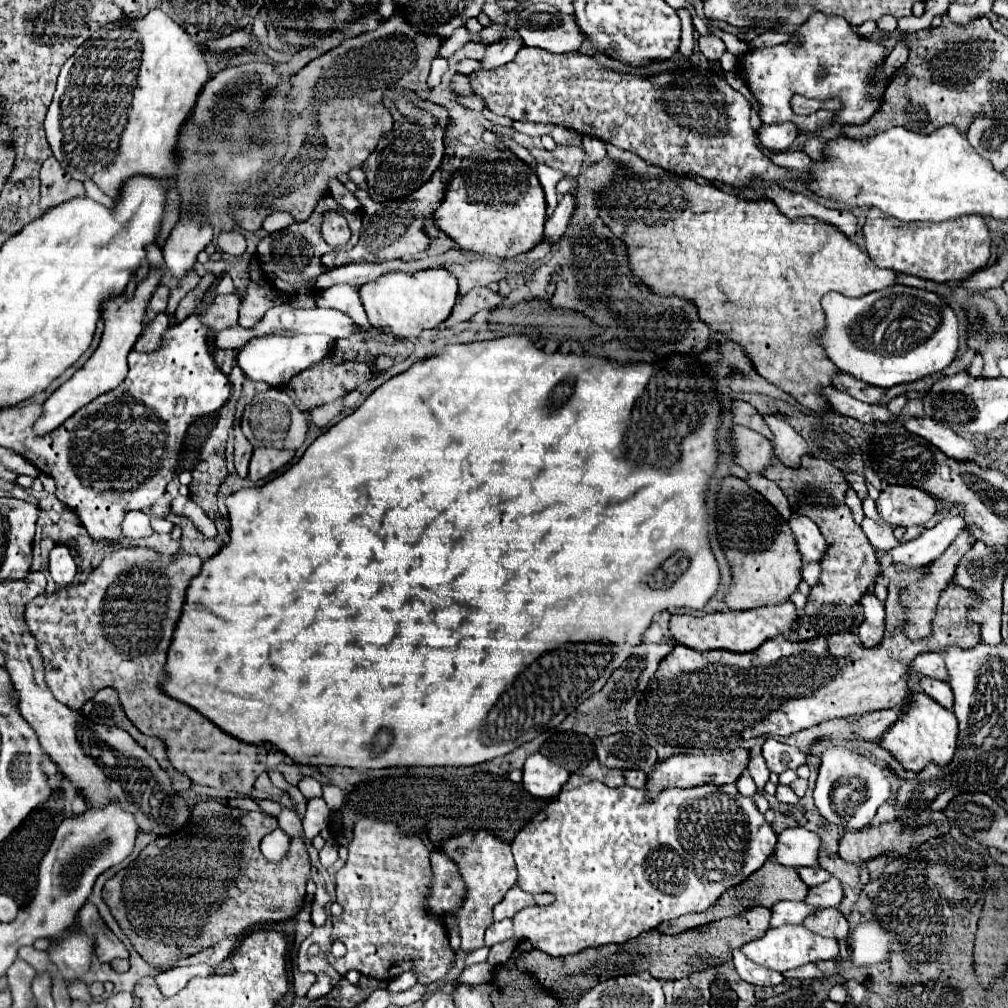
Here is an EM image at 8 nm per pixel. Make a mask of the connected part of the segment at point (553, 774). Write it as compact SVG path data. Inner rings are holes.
M533 754L525 760L523 786L531 796L555 798L567 780L569 772L541 754Z

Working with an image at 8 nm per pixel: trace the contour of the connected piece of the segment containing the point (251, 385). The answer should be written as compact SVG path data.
M245 380L245 384L243 384L243 394L241 394L241 398L237 400L237 420L241 418L241 412L243 412L243 406L255 396L255 394L259 394L259 392L265 392L269 388L269 384L263 384L263 382L253 382L253 380Z

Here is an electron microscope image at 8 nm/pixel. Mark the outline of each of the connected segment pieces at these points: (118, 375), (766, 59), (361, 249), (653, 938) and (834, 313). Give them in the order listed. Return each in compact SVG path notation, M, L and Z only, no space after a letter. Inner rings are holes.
M149 274L137 286L133 300L127 300L125 294L121 294L121 296L115 296L113 300L107 300L105 302L105 308L103 308L105 330L103 330L103 336L101 336L101 342L99 342L97 350L85 362L85 366L77 370L77 374L73 374L65 384L61 384L45 400L43 412L41 412L41 416L33 424L33 430L35 430L37 436L45 436L45 434L57 430L79 408L83 408L85 404L89 404L97 396L101 396L101 394L117 388L125 380L125 376L127 376L127 354L131 352L133 344L141 336L141 322L143 322L143 316L145 316L145 304L149 300L149 296L153 294L153 290L157 288L157 282L159 282L159 274Z
M815 12L795 30L795 36L791 36L789 42L747 52L747 56L737 66L737 72L751 88L751 92L759 98L759 118L765 124L793 122L799 128L799 134L807 134L815 132L819 126L831 124L861 126L869 122L873 114L881 108L881 100L875 100L867 94L871 78L865 70L865 54L881 54L881 44L859 36L853 26L849 26L841 16ZM795 94L815 100L839 98L843 102L843 110L839 114L817 110L809 116L797 116L791 108L791 98Z
M437 168L435 174L415 192L411 192L405 198L399 200L387 200L387 202L375 202L367 190L357 190L355 196L361 200L361 208L363 208L363 232L359 238L359 244L345 252L345 250L333 250L329 254L323 256L323 264L327 268L335 268L335 266L343 266L349 262L377 262L377 260L395 260L395 258L403 258L403 256L413 256L419 254L423 250L429 248L431 238L425 232L425 220L433 218L433 212L441 206L447 188L449 188L449 178L451 178L451 170L447 168Z
M757 906L757 908L745 910L741 916L721 918L717 922L691 928L681 934L669 936L659 930L649 930L641 934L639 938L633 938L625 944L607 944L599 948L587 948L583 952L569 954L563 958L551 958L549 954L541 950L531 950L531 952L521 954L521 958L517 960L517 966L519 970L531 972L533 976L537 976L543 988L547 988L563 1004L573 1004L589 988L621 974L651 972L659 980L675 980L675 978L691 976L705 968L725 964L731 960L731 952L735 948L741 948L743 944L765 936L765 932L769 930L769 920L771 920L771 910Z
M893 284L881 292L873 292L861 298L849 298L837 292L829 292L823 296L821 306L827 316L827 328L821 334L827 356L841 372L847 372L867 384L891 388L895 384L915 382L925 376L943 372L957 356L959 320L945 298L935 292Z

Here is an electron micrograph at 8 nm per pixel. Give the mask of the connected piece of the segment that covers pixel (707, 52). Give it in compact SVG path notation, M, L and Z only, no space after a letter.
M701 36L697 40L697 46L707 60L719 60L725 54L725 44L717 36Z

